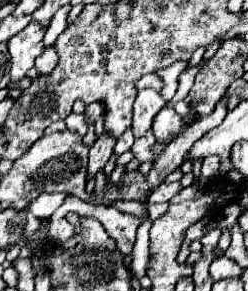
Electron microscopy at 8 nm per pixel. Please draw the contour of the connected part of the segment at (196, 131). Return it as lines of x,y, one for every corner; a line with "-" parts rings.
223,97
223,99
215,105
213,113
209,113
209,115
205,115
205,117
199,117
195,123
191,123
191,125
189,125
175,141
171,141
171,143
167,145
167,149
153,161
153,169
151,169
149,175
145,177
147,183
149,183
151,187
159,187
159,183
163,181
163,177
169,175
169,173
173,173
173,171
189,157
189,151
191,151
193,143
199,141
207,131
211,131
211,129
215,129
217,125
221,125
221,121
225,119
227,111
229,111
229,109
227,109
227,97

